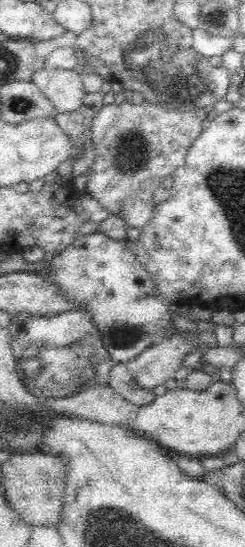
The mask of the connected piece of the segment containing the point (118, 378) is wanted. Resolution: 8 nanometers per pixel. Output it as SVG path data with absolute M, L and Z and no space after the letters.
M113 363L109 373L108 384L115 392L119 393L119 395L127 398L127 400L131 400L133 404L146 404L155 397L155 394L153 394L151 390L140 387L135 382L129 364Z

